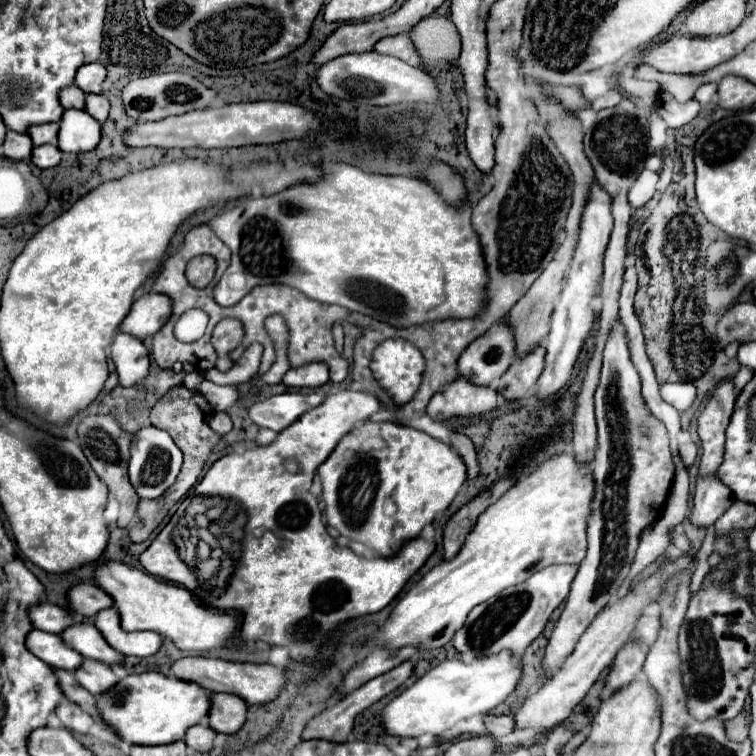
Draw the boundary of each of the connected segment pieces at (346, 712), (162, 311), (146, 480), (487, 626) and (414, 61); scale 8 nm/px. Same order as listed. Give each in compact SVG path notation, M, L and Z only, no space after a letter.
M404 661L404 665L398 665L396 669L380 675L380 677L374 677L372 681L364 683L360 689L354 689L352 693L348 693L344 699L340 699L336 705L332 705L330 709L322 711L320 715L316 715L312 721L308 721L304 733L302 733L302 739L326 739L326 741L346 741L348 733L352 731L352 721L358 713L362 713L366 707L370 707L372 703L376 703L378 699L382 699L384 695L396 691L414 671L414 661Z
M146 293L134 301L120 329L124 333L144 339L154 335L158 329L162 329L170 319L170 315L172 315L172 303L168 295Z
M146 427L134 433L132 445L130 445L130 483L136 489L140 499L156 499L160 497L178 477L182 467L182 451L176 447L172 437L166 431L160 431L156 427Z
M550 565L528 577L520 585L512 585L500 591L496 597L476 605L466 617L466 623L454 633L454 647L462 655L486 657L500 651L510 651L514 657L522 657L526 647L542 633L550 613L566 599L570 583L576 577L576 565Z
M392 35L392 37L382 37L376 45L374 45L374 51L382 53L382 55L392 55L392 57L398 57L402 61L406 61L408 65L412 67L418 67L420 65L420 57L416 55L416 49L410 41L408 35Z

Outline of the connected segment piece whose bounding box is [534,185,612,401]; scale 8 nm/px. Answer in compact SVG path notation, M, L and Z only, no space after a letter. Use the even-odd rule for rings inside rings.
M592 185L590 199L588 199L588 205L586 205L584 215L582 215L578 247L574 251L574 259L572 259L570 271L566 275L566 285L564 285L560 299L554 307L550 333L546 337L546 367L538 379L538 387L534 393L540 401L556 395L570 381L574 363L582 351L586 337L590 335L590 331L594 327L596 311L592 309L590 301L594 299L596 289L600 287L600 281L602 281L602 261L604 261L604 251L608 245L610 231L612 231L610 197L600 185Z

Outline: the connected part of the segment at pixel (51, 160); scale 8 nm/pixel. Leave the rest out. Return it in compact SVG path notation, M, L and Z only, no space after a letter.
M40 145L32 149L32 163L40 169L56 167L62 159L62 151L56 145Z

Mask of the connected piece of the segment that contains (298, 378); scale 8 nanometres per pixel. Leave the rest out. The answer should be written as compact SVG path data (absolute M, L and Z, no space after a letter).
M308 363L298 369L288 369L282 383L288 387L320 387L328 381L328 367L324 363Z

